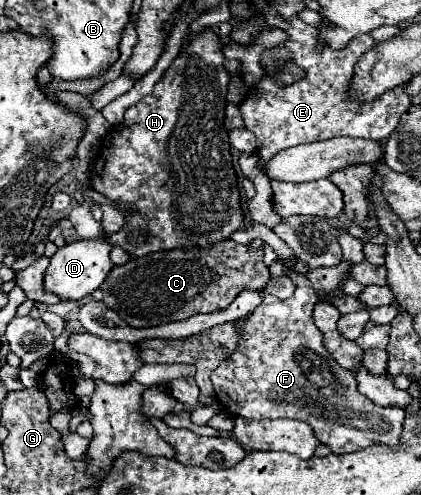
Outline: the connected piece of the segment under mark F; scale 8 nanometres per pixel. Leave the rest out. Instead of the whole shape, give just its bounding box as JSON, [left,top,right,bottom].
[210,271,404,453]

